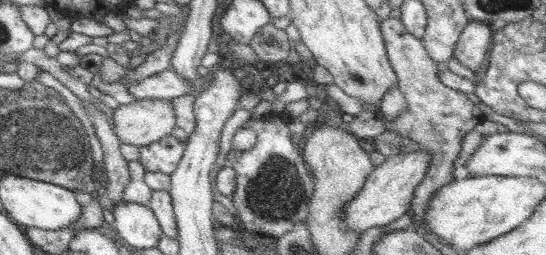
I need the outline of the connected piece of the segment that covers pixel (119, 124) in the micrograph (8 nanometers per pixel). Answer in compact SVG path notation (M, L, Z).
M139 99L113 111L113 126L123 144L142 147L158 142L175 129L171 100Z

